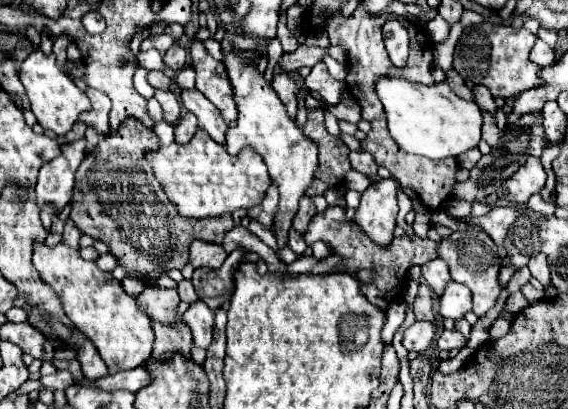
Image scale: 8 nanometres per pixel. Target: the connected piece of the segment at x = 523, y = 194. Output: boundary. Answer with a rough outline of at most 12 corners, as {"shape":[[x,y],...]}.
{"shape":[[528,158],[498,186],[502,200],[526,204],[546,184],[540,158]]}

